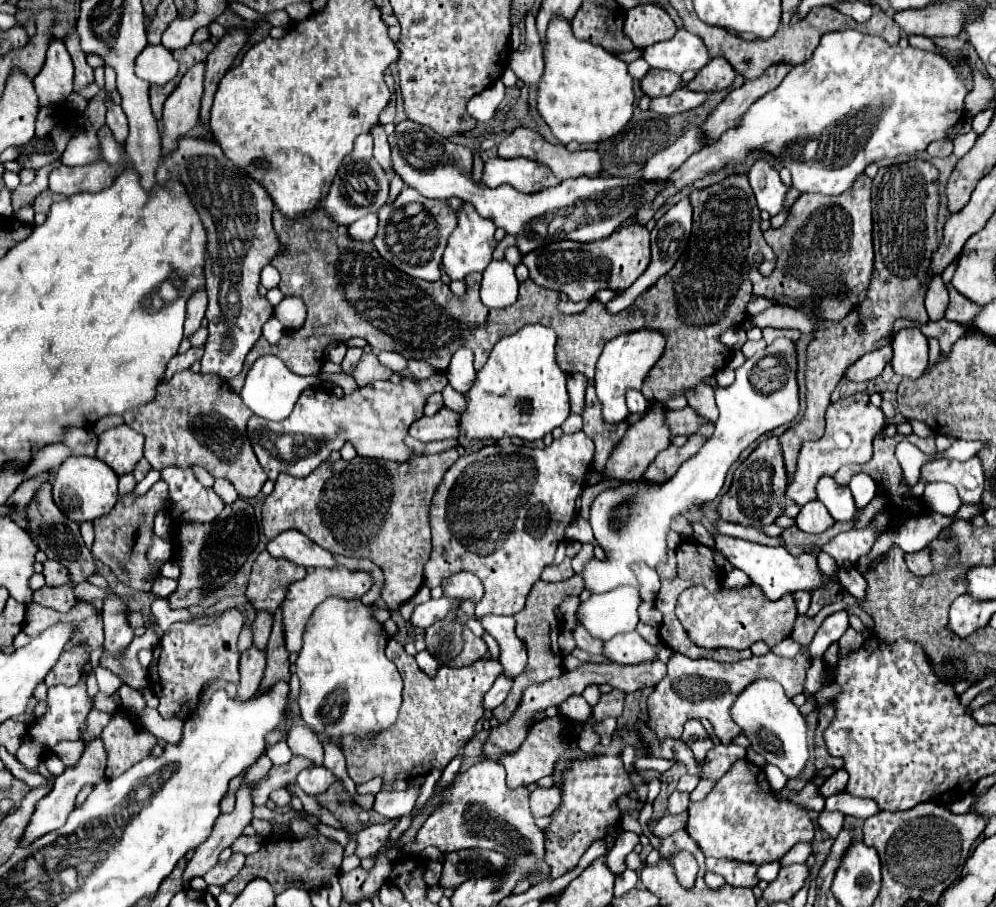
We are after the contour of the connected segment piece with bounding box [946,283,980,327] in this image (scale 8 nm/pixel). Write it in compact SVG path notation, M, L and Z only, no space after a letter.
M951 283L947 285L947 290L950 291L950 305L946 309L946 317L956 321L956 323L964 323L970 327L974 315L980 311L980 307L976 303L972 303L970 299L966 299L964 295L960 295Z

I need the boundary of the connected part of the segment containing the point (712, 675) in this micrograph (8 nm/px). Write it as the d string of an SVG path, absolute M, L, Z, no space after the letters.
M770 651L764 657L752 657L738 663L720 663L716 659L704 659L704 657L690 659L690 657L672 653L666 665L668 665L666 677L656 685L656 689L648 697L650 719L646 721L646 725L652 727L652 731L656 731L660 737L680 737L686 721L708 719L720 743L728 745L734 741L734 737L742 733L740 727L732 721L730 709L732 709L732 703L738 699L738 695L748 687L748 683L754 683L758 679L778 681L784 687L786 697L792 699L794 695L804 691L802 683L810 667L810 659L802 653L798 653L792 659L786 659Z

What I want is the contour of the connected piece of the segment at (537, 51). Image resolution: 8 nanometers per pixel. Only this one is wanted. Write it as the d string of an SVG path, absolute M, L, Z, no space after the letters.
M528 13L524 23L526 23L526 49L522 53L514 51L510 55L510 69L526 85L538 87L542 73L544 73L544 59L542 59L544 53L542 53L542 47L540 47L540 37L536 35L534 15Z

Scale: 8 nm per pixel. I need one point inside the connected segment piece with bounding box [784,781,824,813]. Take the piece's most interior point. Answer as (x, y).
(810, 797)

